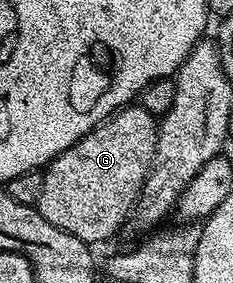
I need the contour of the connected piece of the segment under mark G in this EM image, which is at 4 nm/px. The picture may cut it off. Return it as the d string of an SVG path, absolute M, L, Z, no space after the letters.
M127 105L113 117L88 132L79 143L73 143L64 153L60 153L44 171L44 193L36 204L38 212L52 225L80 237L80 241L97 245L110 239L129 220L134 203L142 192L142 186L150 173L154 161L154 150L158 144L158 128L155 116L150 115L140 105Z

